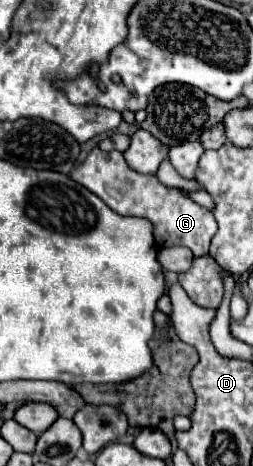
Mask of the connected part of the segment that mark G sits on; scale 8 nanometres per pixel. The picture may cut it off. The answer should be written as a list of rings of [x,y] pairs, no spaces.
[[[94,147],[84,163],[80,163],[70,177],[84,185],[88,191],[96,193],[112,211],[120,215],[134,215],[144,217],[154,225],[154,241],[158,247],[172,247],[172,245],[184,245],[188,247],[194,257],[202,257],[208,253],[210,241],[214,233],[218,231],[214,215],[204,209],[202,205],[188,199],[180,189],[168,189],[162,187],[154,175],[140,175],[132,171],[124,155],[120,151],[102,151]]]

